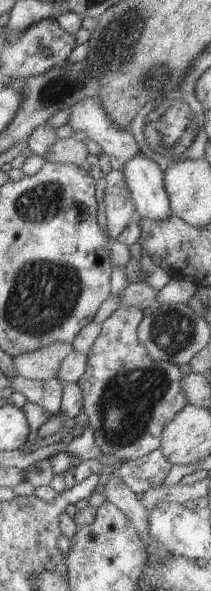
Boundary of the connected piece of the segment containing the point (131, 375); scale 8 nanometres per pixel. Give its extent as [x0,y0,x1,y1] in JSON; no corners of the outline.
[75,305,187,461]

